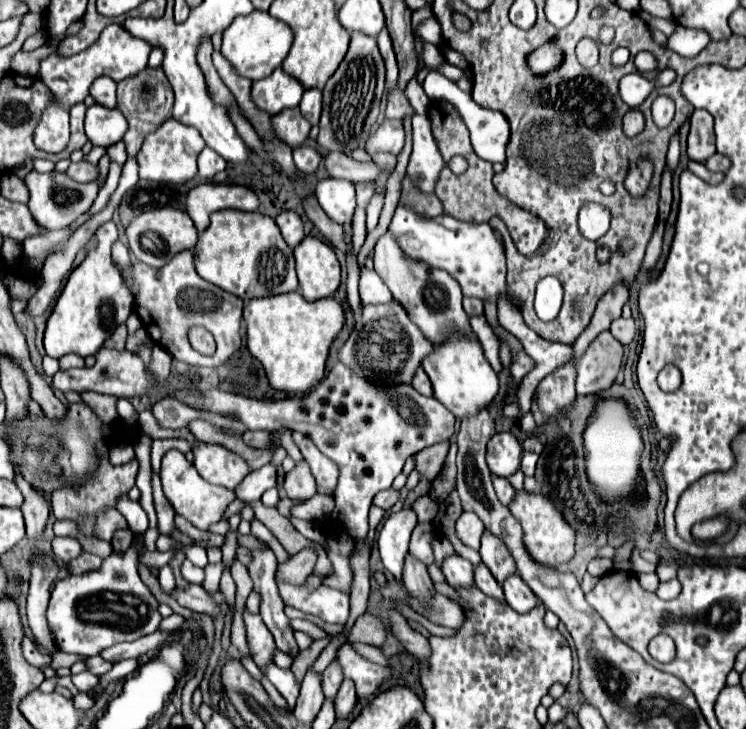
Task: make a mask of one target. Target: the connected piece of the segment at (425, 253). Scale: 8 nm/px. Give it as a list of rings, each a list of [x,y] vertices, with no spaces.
[[[398,203],[390,231],[404,255],[448,271],[460,283],[464,295],[494,301],[496,295],[504,295],[508,299],[504,249],[488,223],[466,223],[454,217],[424,217],[418,215],[412,207]]]

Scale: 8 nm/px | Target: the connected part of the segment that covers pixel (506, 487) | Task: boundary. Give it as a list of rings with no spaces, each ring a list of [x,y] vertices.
[[[494,477],[492,481],[494,481],[494,489],[496,489],[496,495],[498,495],[500,503],[508,507],[508,505],[514,501],[514,495],[516,495],[514,487],[510,485],[510,481],[508,481],[508,479],[500,479],[500,477]]]

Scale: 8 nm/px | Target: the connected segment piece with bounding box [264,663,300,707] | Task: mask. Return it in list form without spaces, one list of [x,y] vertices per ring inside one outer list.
[[[268,663],[264,667],[264,675],[282,693],[282,697],[288,701],[288,705],[294,707],[294,703],[298,699],[298,693],[300,693],[300,683],[296,681],[294,673],[290,669],[280,669],[274,663]]]

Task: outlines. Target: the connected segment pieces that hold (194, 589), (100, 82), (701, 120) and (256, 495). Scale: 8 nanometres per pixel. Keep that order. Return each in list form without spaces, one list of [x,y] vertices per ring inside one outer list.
[[[190,583],[190,585],[186,585],[184,589],[174,589],[170,595],[172,595],[182,607],[188,607],[188,609],[198,611],[198,613],[206,613],[206,615],[210,615],[210,617],[216,617],[216,615],[218,615],[216,603],[210,599],[210,595],[204,591],[202,585]]]
[[[108,77],[96,79],[96,83],[90,87],[90,95],[96,99],[96,103],[108,109],[116,107],[116,83]]]
[[[696,109],[690,119],[688,135],[688,157],[696,161],[706,161],[716,153],[714,147],[714,119],[708,111]]]
[[[268,463],[262,469],[256,469],[244,477],[244,481],[234,489],[236,497],[244,503],[256,501],[262,497],[262,493],[270,487],[276,487],[276,469]]]

